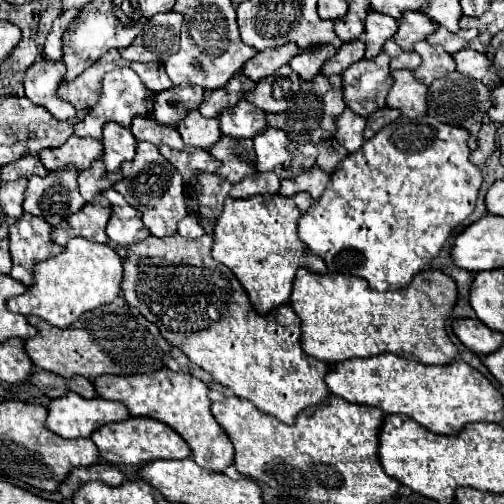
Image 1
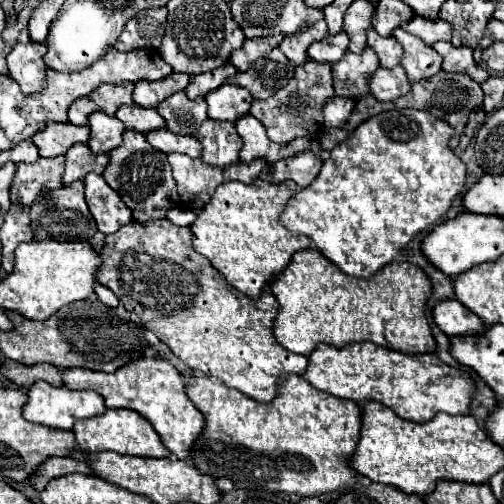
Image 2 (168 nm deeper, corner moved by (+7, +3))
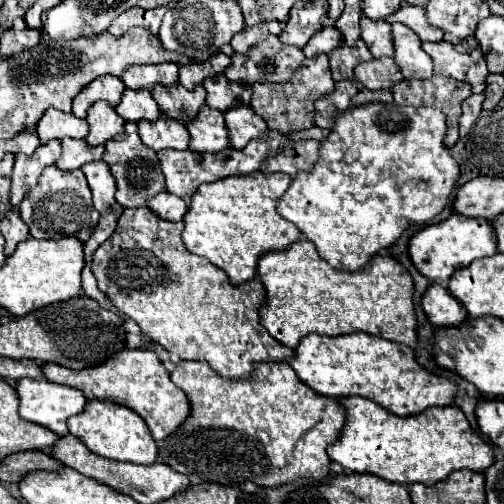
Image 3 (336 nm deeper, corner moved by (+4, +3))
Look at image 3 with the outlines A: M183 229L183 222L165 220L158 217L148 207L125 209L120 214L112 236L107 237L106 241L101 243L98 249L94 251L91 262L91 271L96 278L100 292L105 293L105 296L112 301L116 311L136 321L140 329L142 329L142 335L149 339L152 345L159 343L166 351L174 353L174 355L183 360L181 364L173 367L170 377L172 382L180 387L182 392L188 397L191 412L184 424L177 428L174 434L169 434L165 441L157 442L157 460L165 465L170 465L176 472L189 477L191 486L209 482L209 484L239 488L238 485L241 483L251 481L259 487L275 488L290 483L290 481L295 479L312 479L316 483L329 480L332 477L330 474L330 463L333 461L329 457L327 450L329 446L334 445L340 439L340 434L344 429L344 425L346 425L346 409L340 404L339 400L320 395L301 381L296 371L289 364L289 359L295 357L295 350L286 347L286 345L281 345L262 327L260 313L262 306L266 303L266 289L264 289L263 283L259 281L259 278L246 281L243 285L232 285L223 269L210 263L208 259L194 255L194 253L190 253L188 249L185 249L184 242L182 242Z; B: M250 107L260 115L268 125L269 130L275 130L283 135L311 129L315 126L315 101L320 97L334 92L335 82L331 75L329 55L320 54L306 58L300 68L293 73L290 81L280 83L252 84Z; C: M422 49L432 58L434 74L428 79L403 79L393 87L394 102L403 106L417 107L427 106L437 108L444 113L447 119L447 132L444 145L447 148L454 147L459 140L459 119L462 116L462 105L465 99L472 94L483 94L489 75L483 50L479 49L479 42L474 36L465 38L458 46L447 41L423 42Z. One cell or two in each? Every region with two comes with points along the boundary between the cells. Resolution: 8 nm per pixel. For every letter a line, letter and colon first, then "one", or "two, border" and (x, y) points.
A: two, border (183, 361), (205, 360), (220, 375), (231, 379), (248, 375), (259, 362), (288, 362)
B: one
C: two, border (435, 74), (465, 80), (471, 86), (473, 93)

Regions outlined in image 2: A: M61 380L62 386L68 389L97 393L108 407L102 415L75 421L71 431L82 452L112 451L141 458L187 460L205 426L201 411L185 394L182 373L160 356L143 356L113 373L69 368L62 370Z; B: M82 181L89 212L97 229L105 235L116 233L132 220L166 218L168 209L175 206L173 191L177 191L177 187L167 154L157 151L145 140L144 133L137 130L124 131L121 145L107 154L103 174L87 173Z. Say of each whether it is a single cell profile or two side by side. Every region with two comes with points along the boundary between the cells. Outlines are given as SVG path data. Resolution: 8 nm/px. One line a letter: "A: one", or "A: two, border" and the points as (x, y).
A: two, border (108, 408), (124, 407), (135, 410), (152, 426), (171, 456)
B: two, border (102, 174), (102, 178), (117, 193), (133, 219)

